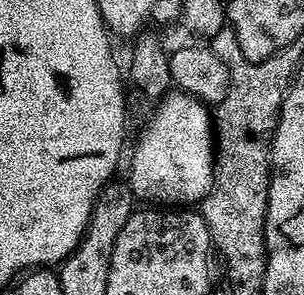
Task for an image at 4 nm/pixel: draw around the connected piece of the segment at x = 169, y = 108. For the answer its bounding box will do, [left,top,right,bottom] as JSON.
[126,91,214,207]

